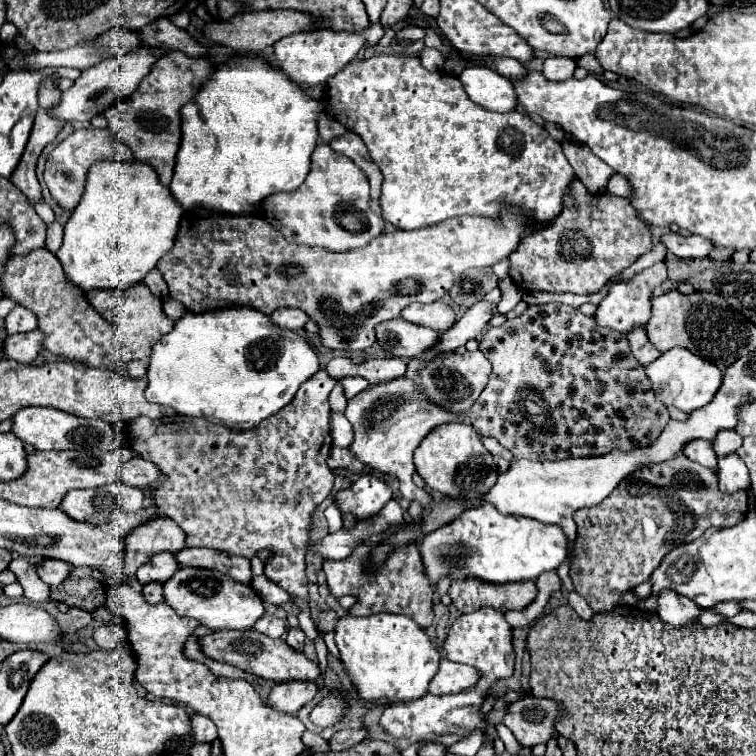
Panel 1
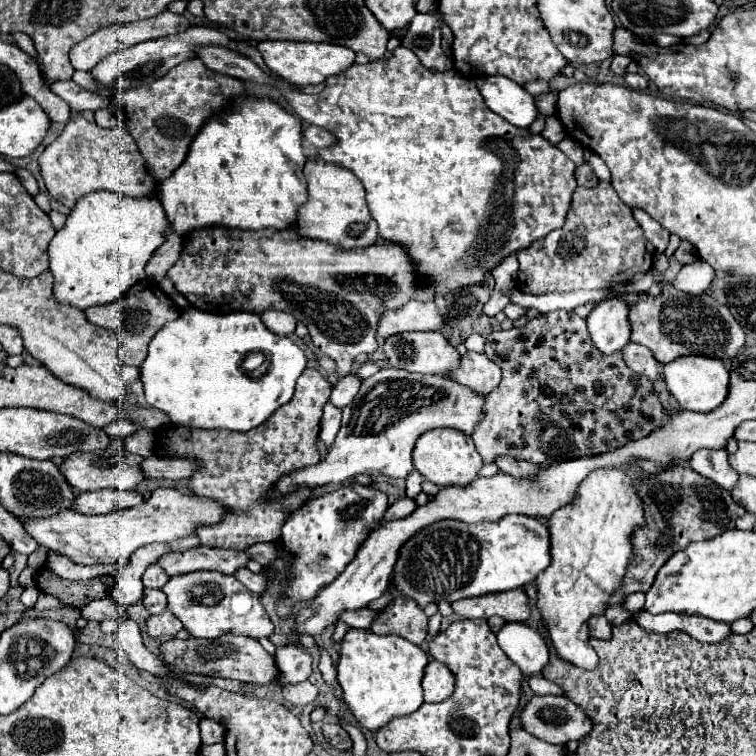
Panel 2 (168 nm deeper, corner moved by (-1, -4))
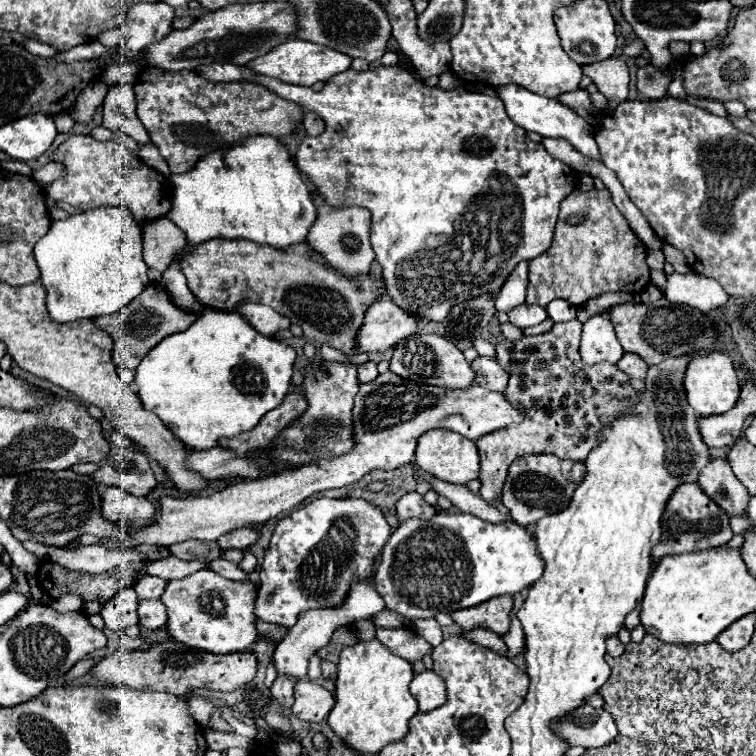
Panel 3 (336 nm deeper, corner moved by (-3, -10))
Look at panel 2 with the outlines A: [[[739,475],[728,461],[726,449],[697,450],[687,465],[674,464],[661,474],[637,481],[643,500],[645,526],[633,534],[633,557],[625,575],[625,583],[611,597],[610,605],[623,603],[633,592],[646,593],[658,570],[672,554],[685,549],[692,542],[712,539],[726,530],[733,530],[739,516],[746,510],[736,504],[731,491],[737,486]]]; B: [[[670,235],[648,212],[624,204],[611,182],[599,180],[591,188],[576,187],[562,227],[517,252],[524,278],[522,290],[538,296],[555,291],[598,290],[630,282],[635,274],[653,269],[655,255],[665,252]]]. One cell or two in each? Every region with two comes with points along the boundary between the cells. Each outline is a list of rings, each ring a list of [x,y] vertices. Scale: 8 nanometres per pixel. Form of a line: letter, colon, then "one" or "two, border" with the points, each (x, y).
A: two, border (687, 465), (709, 479), (730, 492)
B: two, border (632, 209), (631, 214), (635, 222), (656, 252)

